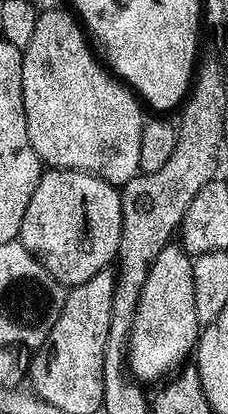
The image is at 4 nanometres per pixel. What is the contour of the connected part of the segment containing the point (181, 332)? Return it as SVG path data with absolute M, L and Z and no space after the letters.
M170 244L158 252L158 260L154 260L150 276L146 276L146 288L142 288L132 329L131 365L137 371L173 371L180 364L178 362L193 351L201 329L202 324L194 312L192 258L183 245Z

